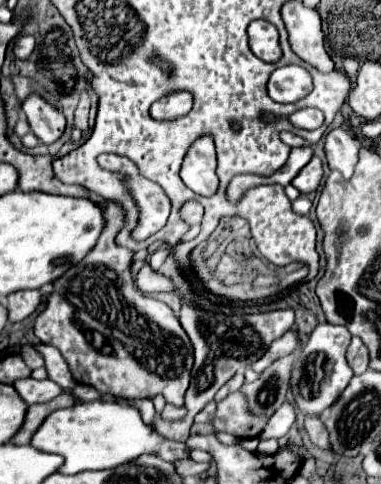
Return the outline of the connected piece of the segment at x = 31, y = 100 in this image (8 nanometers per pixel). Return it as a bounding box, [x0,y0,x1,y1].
[23,95,65,145]

